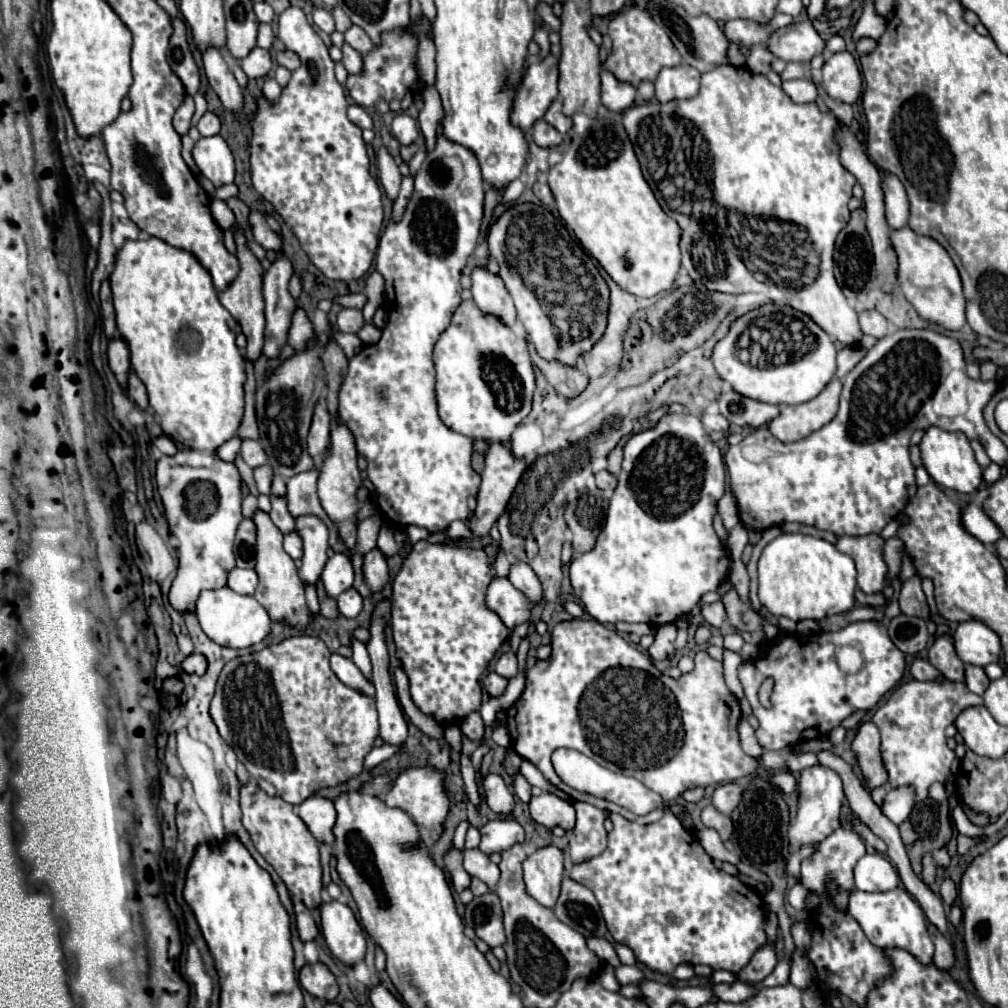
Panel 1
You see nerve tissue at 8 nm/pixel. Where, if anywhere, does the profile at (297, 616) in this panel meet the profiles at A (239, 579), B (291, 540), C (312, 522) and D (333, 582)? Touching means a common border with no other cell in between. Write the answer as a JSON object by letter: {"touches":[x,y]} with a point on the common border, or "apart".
{"A":{"touches":[257,581]},"B":{"touches":[286,551]},"C":{"touches":[298,574]},"D":"apart"}

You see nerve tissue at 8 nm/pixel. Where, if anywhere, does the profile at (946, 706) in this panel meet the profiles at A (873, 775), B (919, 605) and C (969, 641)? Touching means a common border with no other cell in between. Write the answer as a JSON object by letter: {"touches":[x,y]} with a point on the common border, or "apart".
{"A":{"touches":[880,751]},"B":"apart","C":"apart"}

